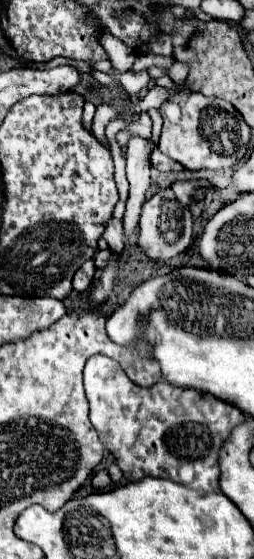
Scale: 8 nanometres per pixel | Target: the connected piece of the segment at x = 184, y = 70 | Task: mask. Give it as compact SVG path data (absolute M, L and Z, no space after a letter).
M175 62L170 70L167 71L168 76L176 84L183 84L187 78L189 66L186 63Z

